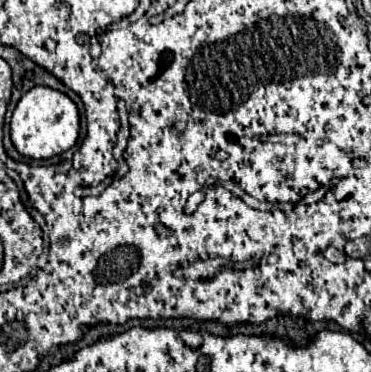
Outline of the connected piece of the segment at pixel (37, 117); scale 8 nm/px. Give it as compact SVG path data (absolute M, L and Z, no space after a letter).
M34 86L34 90L28 90L20 98L10 122L10 134L16 150L22 156L36 160L52 158L72 148L78 140L78 130L80 130L80 114L76 104L64 92L48 86Z

